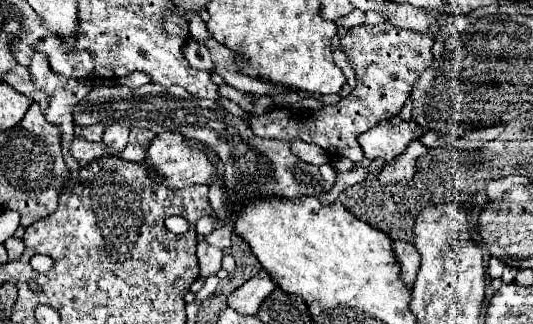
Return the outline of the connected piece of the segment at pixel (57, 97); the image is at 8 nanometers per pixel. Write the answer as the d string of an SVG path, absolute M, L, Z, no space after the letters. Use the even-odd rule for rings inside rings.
M37 53L37 55L33 55L33 63L31 63L31 67L29 67L29 73L31 73L31 79L33 79L33 83L35 83L35 87L39 89L39 91L43 91L47 97L49 97L49 109L45 111L45 117L47 117L47 121L49 123L53 123L53 125L57 125L59 127L59 131L61 131L61 151L63 151L63 161L65 161L65 165L67 165L67 169L69 169L69 187L73 187L75 183L77 183L77 175L79 175L79 161L69 153L69 147L71 147L71 141L73 141L73 107L91 91L91 83L93 81L89 81L89 79L67 79L67 77L63 77L63 75L55 75L53 71L51 71L51 67L49 67L49 63L47 63L47 59L45 59L45 55L43 53Z

